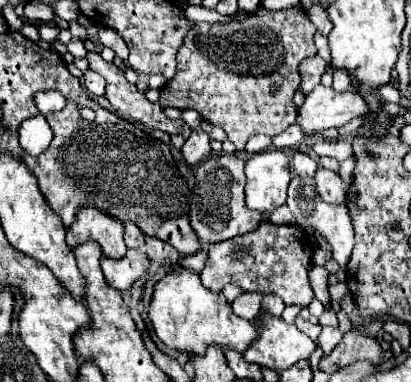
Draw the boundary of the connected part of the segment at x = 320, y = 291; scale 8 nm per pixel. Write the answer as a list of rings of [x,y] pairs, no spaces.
[[[312,265],[310,267],[310,285],[314,289],[314,297],[318,301],[322,301],[322,305],[330,305],[330,293],[328,293],[328,273],[324,267],[318,267],[318,265]]]

